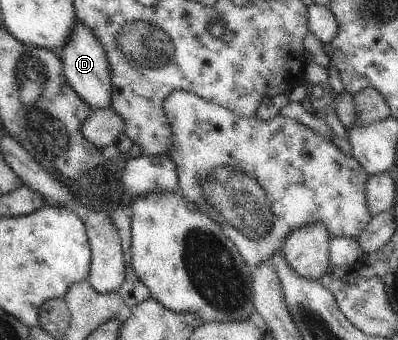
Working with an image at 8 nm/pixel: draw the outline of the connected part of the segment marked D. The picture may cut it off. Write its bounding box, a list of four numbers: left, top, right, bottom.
[60,20,111,111]

